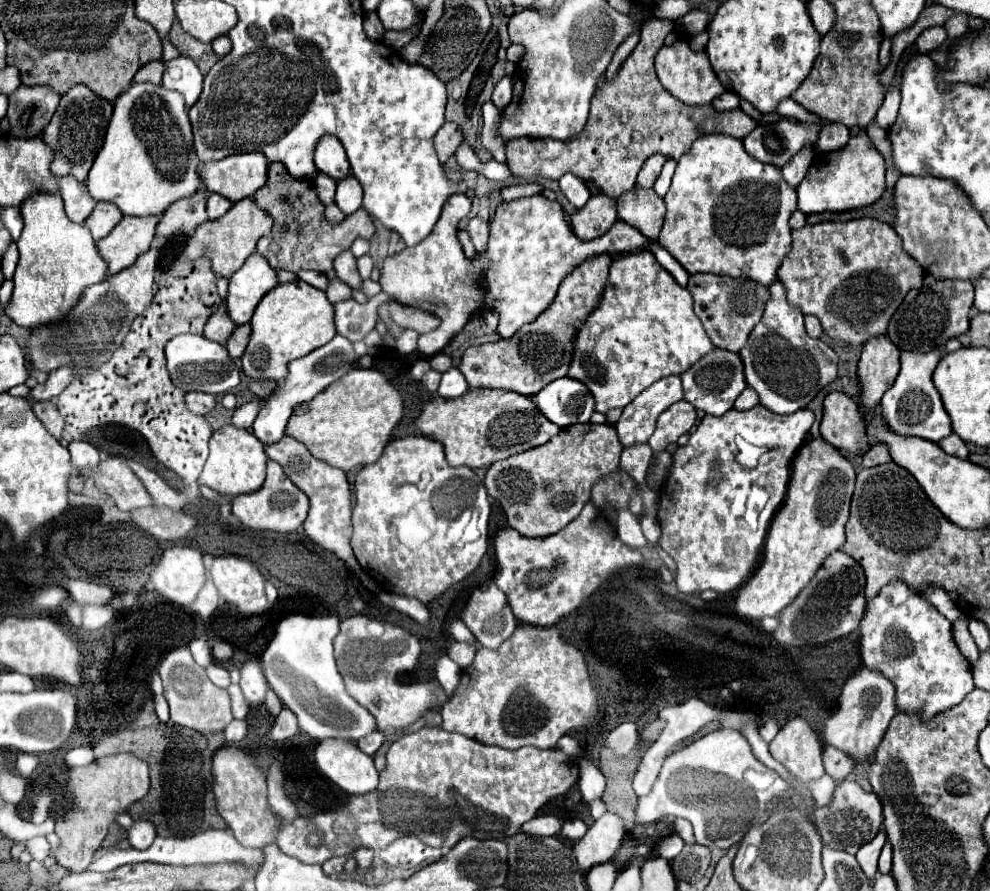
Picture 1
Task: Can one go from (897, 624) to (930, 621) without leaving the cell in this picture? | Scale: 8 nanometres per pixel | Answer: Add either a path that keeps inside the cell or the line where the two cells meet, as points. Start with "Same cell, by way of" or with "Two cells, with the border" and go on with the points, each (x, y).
Same cell, by way of (915, 625)

